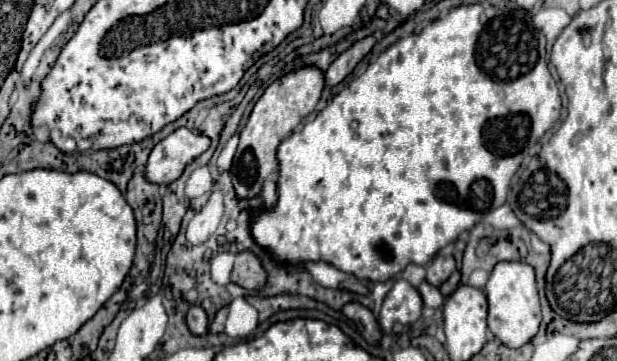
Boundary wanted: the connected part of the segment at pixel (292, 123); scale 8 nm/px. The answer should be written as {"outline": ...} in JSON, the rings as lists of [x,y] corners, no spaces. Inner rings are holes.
{"outline":[[[306,66],[300,68],[292,74],[286,74],[282,78],[278,78],[276,82],[272,82],[264,94],[260,96],[260,100],[254,104],[252,114],[244,126],[244,130],[240,132],[240,144],[232,162],[232,184],[236,190],[236,198],[238,200],[246,200],[246,198],[256,198],[262,188],[264,182],[270,174],[278,172],[278,160],[276,160],[276,148],[278,144],[308,116],[314,112],[320,94],[324,88],[324,74],[314,68],[314,66]]]}

